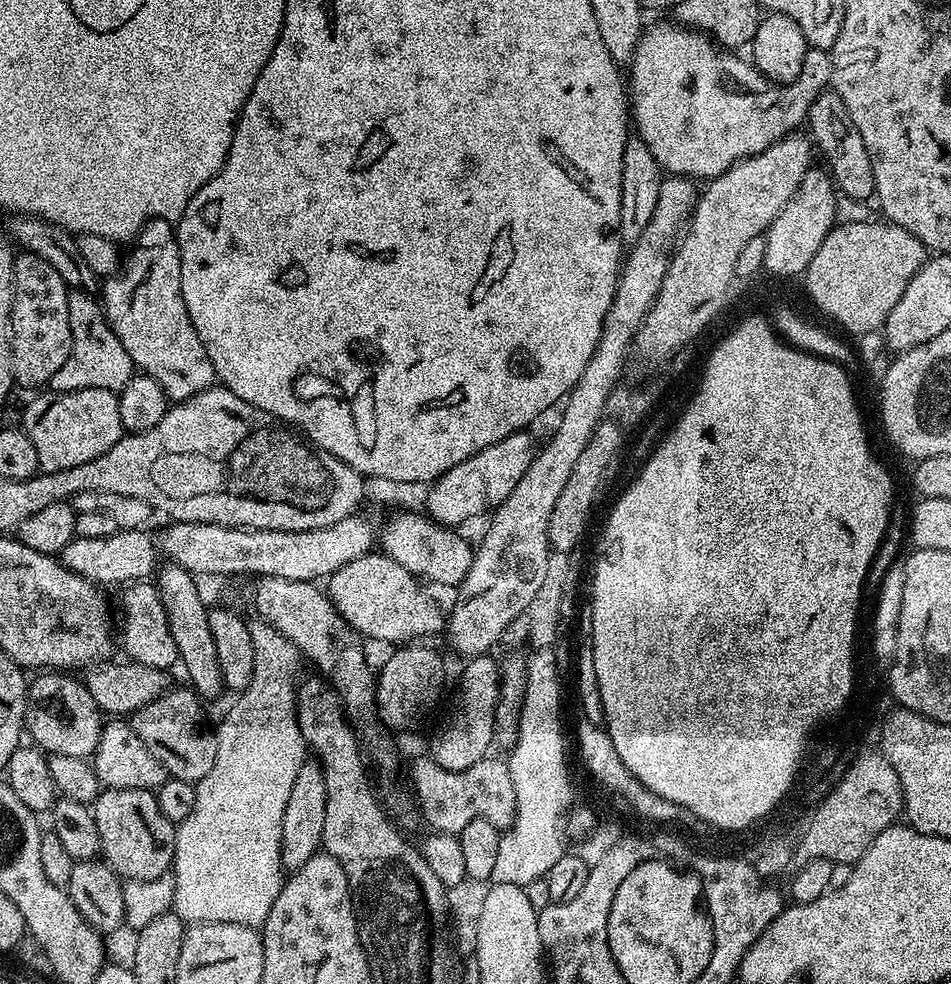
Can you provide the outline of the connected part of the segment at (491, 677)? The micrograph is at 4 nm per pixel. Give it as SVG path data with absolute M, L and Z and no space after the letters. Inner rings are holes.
M488 654L474 656L465 663L468 665L460 676L460 689L456 692L456 721L446 725L432 740L431 758L446 770L466 770L474 766L474 762L485 759L489 755L488 747L493 747L496 734L496 707L500 697L500 664L492 661L492 658Z

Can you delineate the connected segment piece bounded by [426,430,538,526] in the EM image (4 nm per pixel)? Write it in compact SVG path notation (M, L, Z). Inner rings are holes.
M525 430L510 434L502 438L502 442L494 442L494 446L486 446L486 450L478 450L478 454L466 458L466 462L458 462L458 466L443 472L440 479L427 489L427 515L437 524L461 526L467 520L482 515L484 511L487 513L494 510L506 502L506 498L510 498L510 490L518 486L522 474L526 474L530 462L537 454L538 443L530 433L531 431Z

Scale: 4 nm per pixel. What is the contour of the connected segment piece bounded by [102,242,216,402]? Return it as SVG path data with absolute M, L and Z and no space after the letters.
M176 242L160 246L137 243L132 264L125 263L122 274L107 277L103 284L102 307L108 325L118 334L118 342L126 346L133 365L143 375L154 378L169 401L179 402L213 387L216 371L182 298L182 262Z

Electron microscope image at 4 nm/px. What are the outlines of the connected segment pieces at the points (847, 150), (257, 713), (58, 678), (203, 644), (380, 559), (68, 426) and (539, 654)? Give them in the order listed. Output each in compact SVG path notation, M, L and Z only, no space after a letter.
M831 90L821 93L809 108L806 128L809 128L807 131L810 133L811 143L818 149L819 155L820 152L824 155L823 163L839 195L849 196L852 200L871 201L876 195L874 166L870 166L870 154L866 154L866 142L862 142L862 134L858 134L858 126L854 126L850 110L846 110L846 102L842 102L842 98L838 98L838 94Z
M256 622L251 625L251 630L254 678L246 691L233 699L236 701L225 714L224 721L214 728L214 767L206 778L195 781L194 810L186 814L176 829L176 849L170 869L174 878L172 911L188 926L241 924L259 929L266 922L266 914L270 914L270 906L274 906L274 898L280 893L282 813L286 811L294 778L298 778L298 770L306 759L306 745L296 721L296 690L302 654L296 645L269 624Z
M40 674L35 681L34 679L28 685L28 714L26 717L26 732L30 737L32 735L31 743L39 748L41 752L48 756L69 756L70 758L78 758L83 760L91 757L95 753L98 742L100 741L100 729L102 727L102 713L100 707L94 702L94 698L90 694L90 690L79 680L71 680L71 675L68 674Z
M171 562L165 565L155 573L154 587L162 598L162 610L166 610L166 622L174 637L174 646L178 646L178 664L184 667L192 691L201 701L208 702L225 691L222 670L218 667L218 649L214 647L214 634L210 634L209 605L200 597L198 580L193 573Z
M373 550L362 558L354 558L354 562L346 562L342 570L327 577L326 591L328 599L336 607L340 617L350 625L361 637L369 636L372 640L381 640L391 646L404 646L416 642L419 636L432 636L435 632L443 633L446 628L446 612L436 605L436 600L427 592L429 589L417 577L406 570L406 566L398 566L394 558L385 556L383 551Z
M87 388L73 392L48 390L33 396L36 397L24 408L22 427L30 442L34 442L38 462L45 472L82 466L82 462L106 454L106 450L125 435L126 429L120 420L120 398L115 392Z
M551 647L535 649L526 660L526 690L518 718L518 734L506 756L514 784L516 813L511 828L498 842L492 880L497 884L529 886L539 881L566 854L562 831L564 803L572 796L568 760L564 757L564 724L560 721L560 668Z

